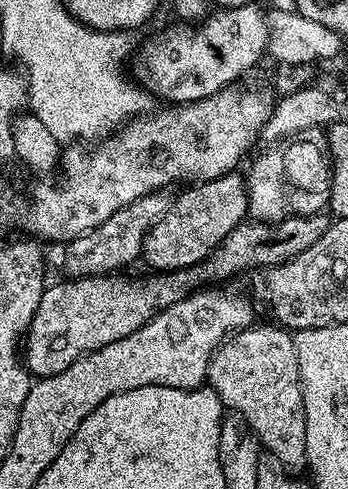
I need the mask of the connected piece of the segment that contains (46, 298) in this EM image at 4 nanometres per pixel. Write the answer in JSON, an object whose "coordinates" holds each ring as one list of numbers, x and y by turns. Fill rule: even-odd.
{"coordinates":[[327,212,306,215,305,217,291,217,281,221,253,221,245,219,240,222,218,248,210,254,205,261,199,261,197,265,191,265,185,269,160,271,155,274,156,281,127,281,124,275,101,275,98,277,77,277,75,279,63,279,57,285,49,284,45,288,42,299,38,303,38,311,34,311,34,319,30,323,26,336,22,341,22,361,29,374,33,378,53,377,66,367,70,367,80,357,87,353,98,351,115,341,126,339,134,335,134,331,142,328,150,318,178,303,184,297,190,297,197,292,198,287,207,283,222,283,226,277,236,277,239,273,247,274,249,271,268,269,272,265,282,265,284,262,302,255,306,247,314,247,322,235,326,235,330,217]]}

